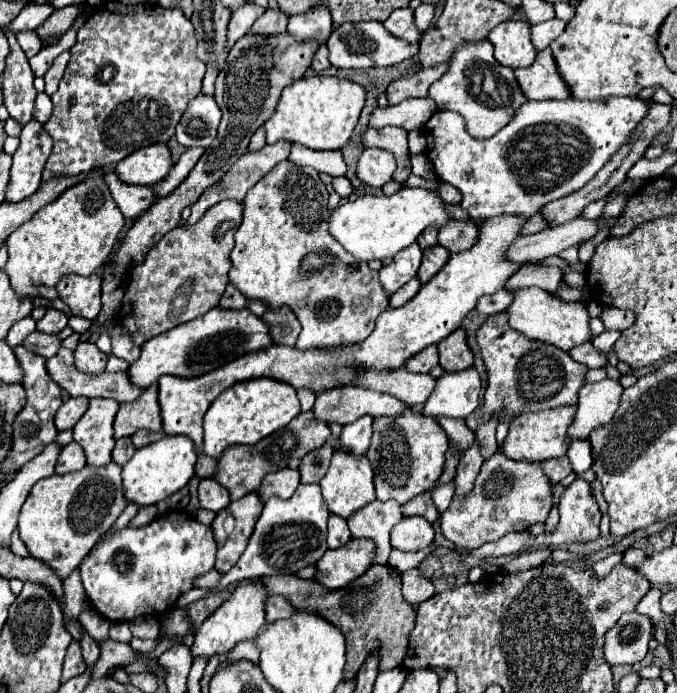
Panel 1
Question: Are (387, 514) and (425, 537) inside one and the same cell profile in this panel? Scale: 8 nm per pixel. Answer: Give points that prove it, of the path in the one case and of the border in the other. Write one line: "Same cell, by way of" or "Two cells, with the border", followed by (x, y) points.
Two cells, with the border (392, 548), (390, 540), (391, 531), (393, 530), (393, 527), (395, 527), (395, 525), (397, 525), (397, 523), (399, 523), (399, 521), (404, 516)

